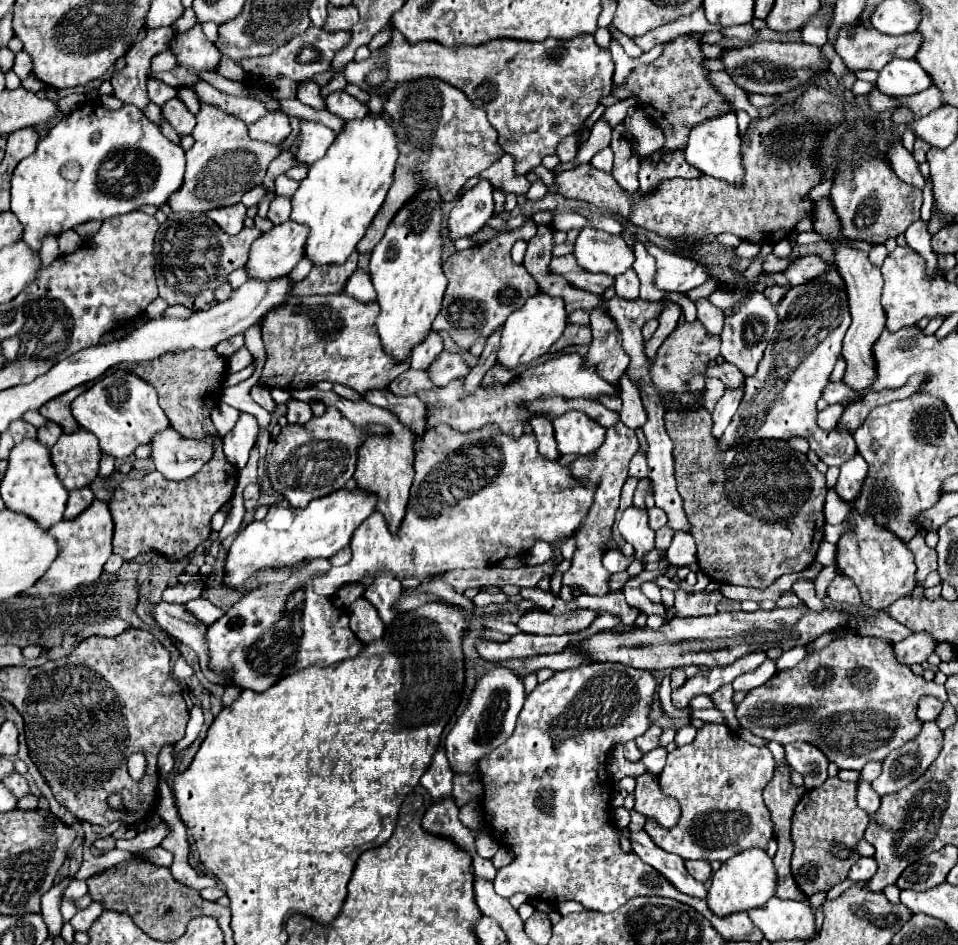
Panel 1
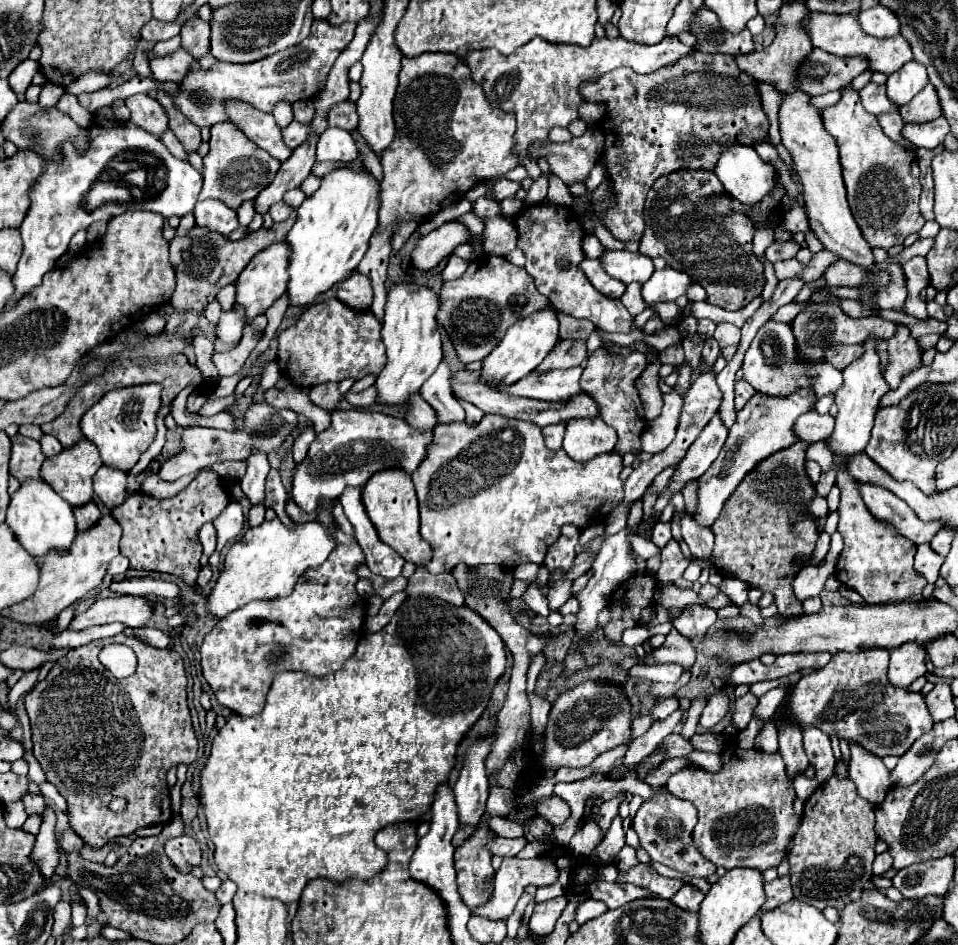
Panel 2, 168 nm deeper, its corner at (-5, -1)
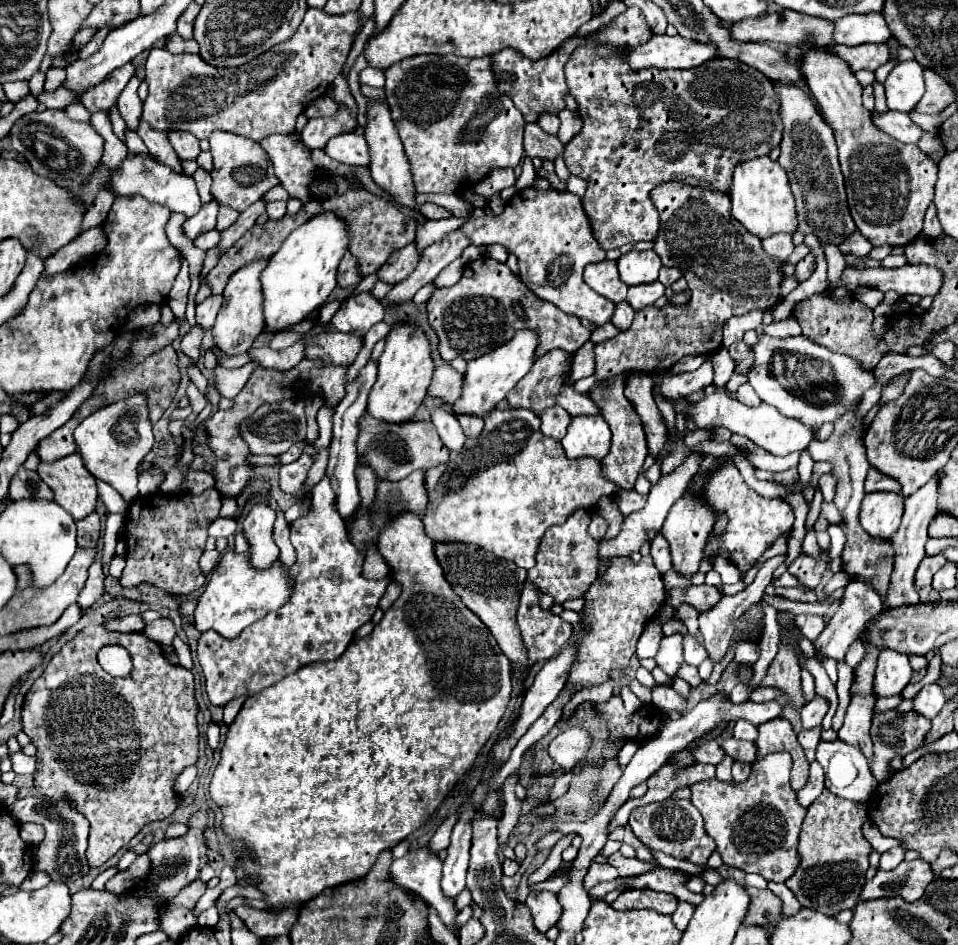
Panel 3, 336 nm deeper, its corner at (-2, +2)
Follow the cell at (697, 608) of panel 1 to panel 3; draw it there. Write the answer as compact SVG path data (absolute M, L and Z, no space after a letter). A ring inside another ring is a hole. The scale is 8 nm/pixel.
M684 633L684 661L688 665L698 667L706 657L708 657L708 653L706 653L704 645L698 641L698 637L692 633Z

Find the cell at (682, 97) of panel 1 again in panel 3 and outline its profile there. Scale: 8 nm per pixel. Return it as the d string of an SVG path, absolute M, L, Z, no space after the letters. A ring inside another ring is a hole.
M628 7L620 17L616 17L612 23L600 27L602 29L602 41L606 41L606 46L612 49L612 53L608 57L594 57L594 53L590 53L590 45L576 49L574 55L570 57L570 61L566 63L566 81L570 87L570 93L574 95L576 103L578 103L578 113L584 121L582 131L566 145L564 149L564 161L566 167L572 175L578 175L582 179L588 181L588 189L584 195L584 211L590 219L594 237L598 241L598 245L608 251L608 249L618 249L626 243L636 243L636 241L652 241L658 233L658 211L654 209L652 201L650 201L650 191L664 183L664 181L682 181L682 183L690 183L690 185L700 185L704 189L716 189L716 191L728 191L730 189L730 177L732 177L732 169L738 161L746 161L750 157L762 157L768 155L776 145L780 145L782 139L782 121L778 117L778 97L774 97L772 91L772 83L768 77L764 77L758 69L742 63L742 61L734 61L734 59L710 59L708 63L702 63L694 69L674 69L674 71L664 71L664 69L642 69L642 71L632 71L624 61L622 61L622 51L627 48L634 48L642 43L646 43L653 33L648 27L644 16L640 13L638 7Z

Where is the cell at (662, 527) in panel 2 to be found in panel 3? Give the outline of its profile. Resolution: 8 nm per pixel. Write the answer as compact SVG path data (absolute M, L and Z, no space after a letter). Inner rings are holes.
M658 533L652 543L650 543L650 551L652 551L652 559L656 569L664 575L668 569L672 569L672 561L670 561L670 545L666 541L666 537L662 533Z

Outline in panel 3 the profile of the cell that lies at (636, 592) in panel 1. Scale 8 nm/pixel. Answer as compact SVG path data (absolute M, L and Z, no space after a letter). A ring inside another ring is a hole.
M684 663L684 665L680 667L678 677L686 679L692 687L696 687L696 685L700 685L700 683L702 683L702 679L700 679L700 675L698 675L698 669L696 669L696 667L692 667L692 665L688 665L688 663Z

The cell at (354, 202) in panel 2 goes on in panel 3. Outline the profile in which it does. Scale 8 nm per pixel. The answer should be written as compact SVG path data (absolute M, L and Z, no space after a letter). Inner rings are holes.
M334 211L310 217L286 237L280 251L270 257L268 267L260 275L264 289L264 323L270 331L300 323L310 311L326 303L336 287L336 271L344 253L350 249L350 241L346 221Z

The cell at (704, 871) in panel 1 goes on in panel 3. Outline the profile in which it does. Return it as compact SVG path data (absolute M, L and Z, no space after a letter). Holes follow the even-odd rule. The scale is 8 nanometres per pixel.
M666 799L662 803L650 803L646 807L636 807L630 813L628 823L630 823L634 835L648 849L662 851L662 853L676 857L676 859L686 859L686 861L700 865L700 867L704 867L708 863L708 857L716 849L714 841L710 841L710 837L706 837L706 831L702 829L702 817L690 801Z

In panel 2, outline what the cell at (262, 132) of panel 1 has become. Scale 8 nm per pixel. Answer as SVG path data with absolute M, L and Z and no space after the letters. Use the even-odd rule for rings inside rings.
M291 122L287 128L281 130L283 132L283 140L289 148L297 148L301 142L305 142L309 138L309 124L299 124L299 122Z

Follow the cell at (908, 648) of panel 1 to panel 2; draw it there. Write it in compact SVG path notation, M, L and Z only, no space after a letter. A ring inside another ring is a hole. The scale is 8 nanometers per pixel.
M903 644L901 648L891 650L889 662L889 684L895 688L907 688L913 680L927 674L925 668L925 650L917 644Z

